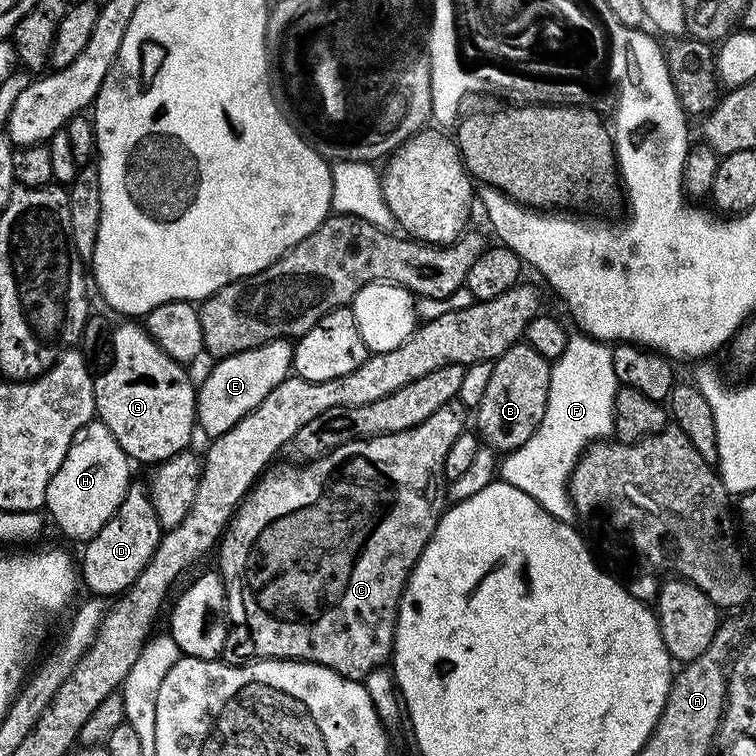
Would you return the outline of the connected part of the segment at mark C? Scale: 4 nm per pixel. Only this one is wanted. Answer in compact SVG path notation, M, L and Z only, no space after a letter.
M459 398L446 402L446 406L441 406L440 409L434 410L434 414L430 414L430 418L426 418L426 422L418 422L418 426L410 426L410 430L398 430L398 434L382 434L374 438L366 438L365 440L351 440L337 448L331 448L329 452L325 452L317 460L309 460L303 466L292 466L296 468L284 468L281 472L272 472L273 470L265 471L264 475L256 481L251 492L244 497L241 505L236 510L236 515L232 517L228 531L224 533L218 544L218 553L220 552L220 565L218 571L221 578L224 580L224 589L228 595L228 641L224 647L225 653L233 661L248 662L253 658L257 660L305 660L311 664L321 664L330 670L334 670L338 674L342 674L351 680L363 681L366 674L370 674L370 670L375 668L385 667L389 663L392 655L392 644L396 640L396 615L400 609L400 599L404 593L404 587L408 584L408 575L412 573L412 567L418 562L418 558L424 553L424 547L430 542L430 538L434 534L434 530L438 526L440 517L446 511L446 481L444 478L444 463L446 462L446 454L450 450L450 446L454 446L454 438L458 438L458 434L466 431L466 423L470 420L469 409L465 408Z

